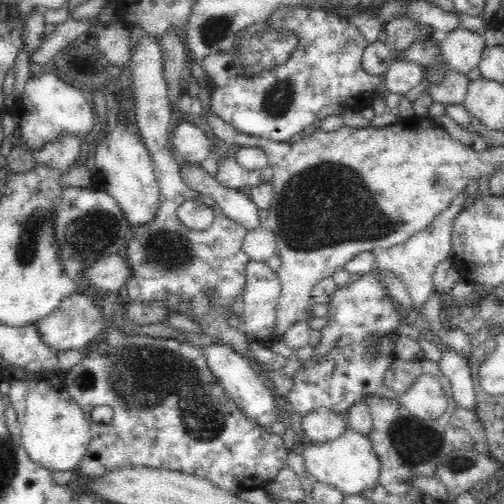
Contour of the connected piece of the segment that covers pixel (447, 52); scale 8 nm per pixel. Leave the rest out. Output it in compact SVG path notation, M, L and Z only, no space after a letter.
M460 26L442 35L440 40L445 64L466 74L479 66L486 46L483 35Z

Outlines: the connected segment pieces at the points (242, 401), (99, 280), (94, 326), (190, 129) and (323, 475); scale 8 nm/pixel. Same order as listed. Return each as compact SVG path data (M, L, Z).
M224 343L204 346L201 352L206 358L207 365L210 367L218 384L222 386L226 394L230 396L230 399L236 403L238 409L246 417L256 421L260 427L270 426L270 424L279 420L275 404L273 403L273 395L265 387L264 381L258 376L257 372L243 355L235 352L230 345Z
M123 253L110 254L105 258L100 258L94 262L92 267L89 267L83 273L84 284L92 286L95 290L104 292L116 292L123 290L126 282L131 278L131 269L128 261Z
M72 293L48 316L35 322L40 338L52 351L84 350L103 329L103 314L95 301L88 295Z
M182 118L172 130L172 146L181 163L201 163L210 154L210 137L194 123Z
M347 425L342 434L334 440L325 443L303 443L299 445L303 454L307 474L318 482L334 486L343 496L361 495L366 488L372 488L377 483L380 472L380 459L374 451L368 435L360 433Z

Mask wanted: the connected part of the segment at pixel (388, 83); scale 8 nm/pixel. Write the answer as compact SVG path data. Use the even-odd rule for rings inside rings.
M402 59L390 64L390 68L382 75L382 82L388 92L405 95L422 82L425 73L428 73L425 66Z

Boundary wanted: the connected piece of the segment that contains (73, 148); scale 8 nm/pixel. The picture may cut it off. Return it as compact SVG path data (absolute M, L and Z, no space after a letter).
M62 134L42 148L33 151L33 158L38 164L45 164L58 172L68 172L80 154L81 139L71 134Z

